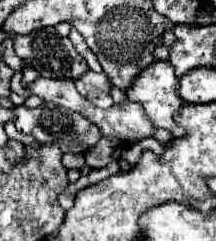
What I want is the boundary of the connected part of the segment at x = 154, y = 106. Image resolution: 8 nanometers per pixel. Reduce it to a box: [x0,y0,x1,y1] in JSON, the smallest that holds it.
[126,60,184,138]

